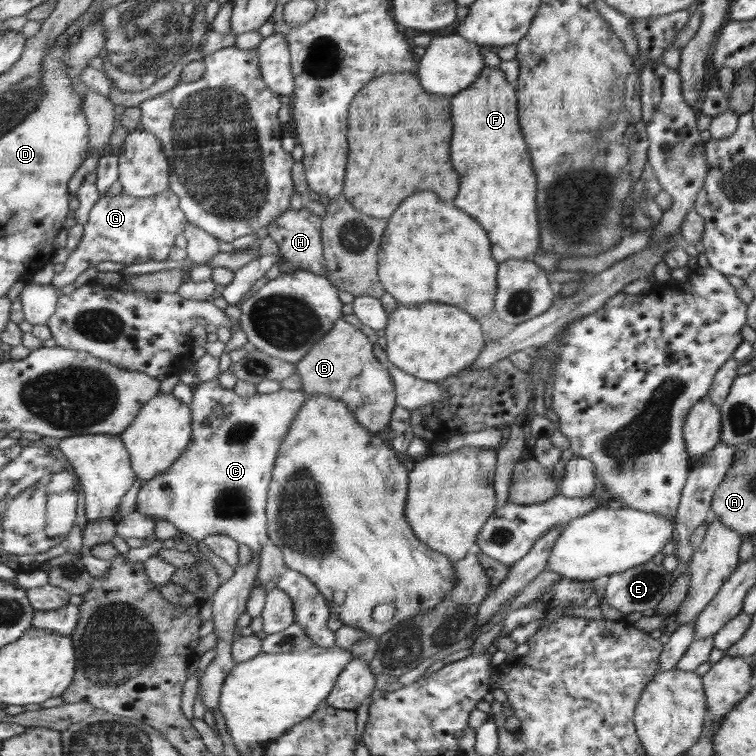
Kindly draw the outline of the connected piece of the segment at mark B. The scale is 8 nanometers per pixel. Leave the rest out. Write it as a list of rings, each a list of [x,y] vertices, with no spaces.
[[[340,318],[328,333],[321,338],[322,342],[317,342],[309,353],[296,364],[296,373],[302,379],[301,390],[306,394],[330,394],[332,398],[342,398],[344,402],[350,402],[350,406],[354,406],[354,414],[357,415],[357,420],[366,429],[370,429],[372,433],[382,432],[388,422],[391,422],[390,416],[393,416],[394,411],[394,384],[392,378],[388,374],[388,370],[376,360],[374,352],[372,352],[372,344],[366,340],[366,334]]]

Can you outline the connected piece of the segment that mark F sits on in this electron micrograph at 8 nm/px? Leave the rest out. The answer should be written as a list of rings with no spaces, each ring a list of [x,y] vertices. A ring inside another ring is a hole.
[[[491,66],[484,69],[481,77],[474,82],[468,89],[456,93],[452,96],[454,110],[454,166],[458,166],[458,174],[462,174],[462,180],[486,180],[486,182],[462,182],[462,194],[458,194],[458,198],[454,198],[456,206],[462,206],[462,210],[470,210],[470,214],[474,214],[474,218],[478,218],[478,222],[482,222],[482,226],[486,226],[488,238],[490,242],[494,242],[494,258],[498,258],[498,262],[507,262],[511,259],[528,260],[530,254],[534,254],[540,248],[540,222],[538,222],[538,212],[536,212],[536,174],[532,168],[532,158],[526,146],[526,140],[520,132],[520,124],[518,124],[518,106],[516,106],[516,90],[508,84],[505,74],[499,67]]]

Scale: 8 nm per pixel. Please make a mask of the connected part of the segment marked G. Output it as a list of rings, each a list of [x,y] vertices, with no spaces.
[[[171,188],[151,197],[135,197],[125,190],[117,195],[103,196],[90,213],[85,236],[76,252],[65,264],[65,271],[57,274],[52,284],[60,290],[73,284],[86,270],[102,262],[112,261],[127,265],[146,262],[162,262],[170,258],[178,236],[183,235],[189,224],[181,209],[178,193]]]

